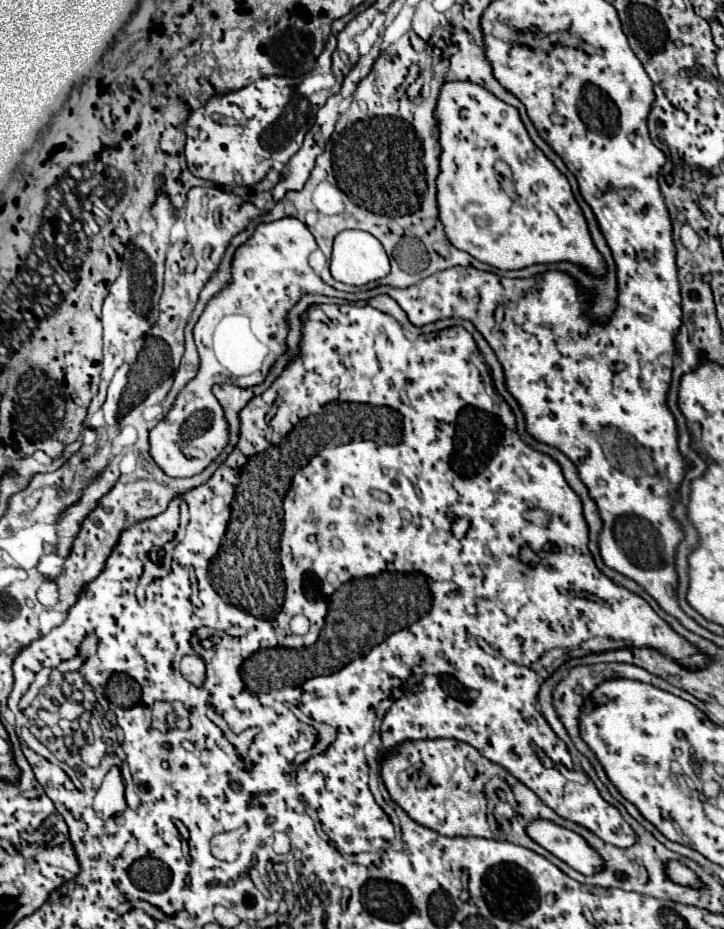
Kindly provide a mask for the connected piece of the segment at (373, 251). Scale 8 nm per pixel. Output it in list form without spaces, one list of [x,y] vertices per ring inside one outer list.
[[[341,231],[335,237],[331,275],[341,283],[365,285],[389,273],[389,257],[383,245],[365,231]]]

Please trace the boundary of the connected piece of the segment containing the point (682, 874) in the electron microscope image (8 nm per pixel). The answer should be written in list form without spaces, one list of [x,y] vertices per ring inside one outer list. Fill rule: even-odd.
[[[665,861],[665,873],[673,883],[685,885],[685,887],[693,887],[693,889],[701,889],[703,881],[695,875],[695,871],[691,871],[685,863],[681,861]]]

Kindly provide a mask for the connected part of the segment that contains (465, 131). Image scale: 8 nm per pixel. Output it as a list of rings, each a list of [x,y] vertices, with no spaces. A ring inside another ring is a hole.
[[[445,83],[435,109],[439,121],[439,143],[441,143],[441,173],[439,185],[447,183],[449,189],[439,187],[439,211],[445,225],[449,241],[479,259],[481,263],[493,265],[503,271],[523,269],[537,263],[559,263],[571,261],[583,267],[593,277],[603,277],[607,273],[605,261],[597,251],[587,221],[579,203],[573,197],[567,177],[545,157],[545,153],[531,141],[519,111],[501,99],[493,97],[487,89],[475,83]],[[495,161],[505,161],[513,171],[513,181],[519,199],[513,201],[505,191],[501,191],[501,177],[495,171]]]

